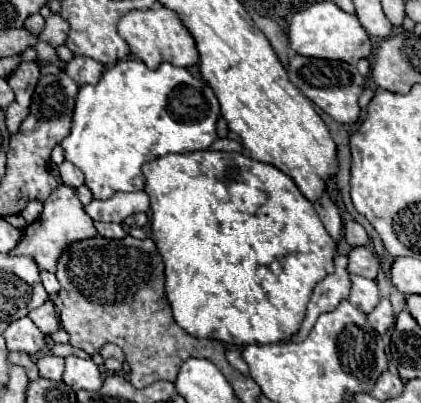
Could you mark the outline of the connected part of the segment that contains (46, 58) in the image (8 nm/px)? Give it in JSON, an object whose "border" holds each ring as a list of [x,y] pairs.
{"border":[[[38,42],[36,44],[36,50],[38,50],[38,58],[40,62],[52,62],[52,64],[58,64],[58,54],[56,54],[56,48],[50,46],[48,42]]]}

